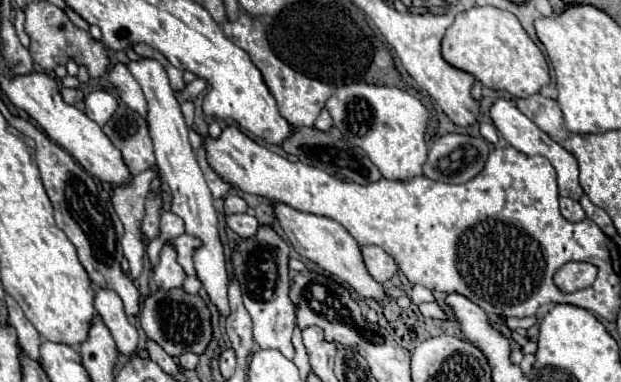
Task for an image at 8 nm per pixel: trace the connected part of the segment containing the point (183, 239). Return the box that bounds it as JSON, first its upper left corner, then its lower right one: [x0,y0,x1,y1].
[167,234,201,276]

